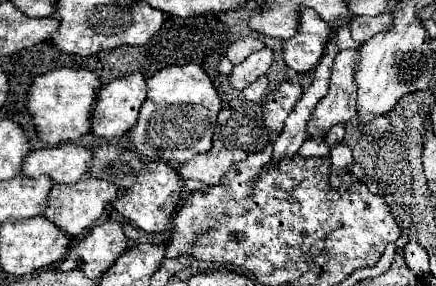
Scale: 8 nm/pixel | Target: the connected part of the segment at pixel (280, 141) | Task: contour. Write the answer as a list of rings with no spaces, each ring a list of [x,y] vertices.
[[[334,33],[332,41],[328,43],[326,55],[320,61],[320,67],[314,71],[314,83],[302,95],[302,99],[296,103],[296,107],[292,109],[292,113],[288,115],[288,119],[284,123],[282,133],[274,141],[274,153],[272,153],[270,167],[276,167],[276,163],[280,159],[294,157],[298,153],[300,145],[306,141],[306,137],[308,137],[306,123],[308,123],[308,119],[312,115],[312,109],[320,101],[320,97],[324,97],[324,93],[328,91],[328,79],[330,79],[332,61],[334,61],[336,53],[338,53],[338,45],[336,45],[336,33]]]

